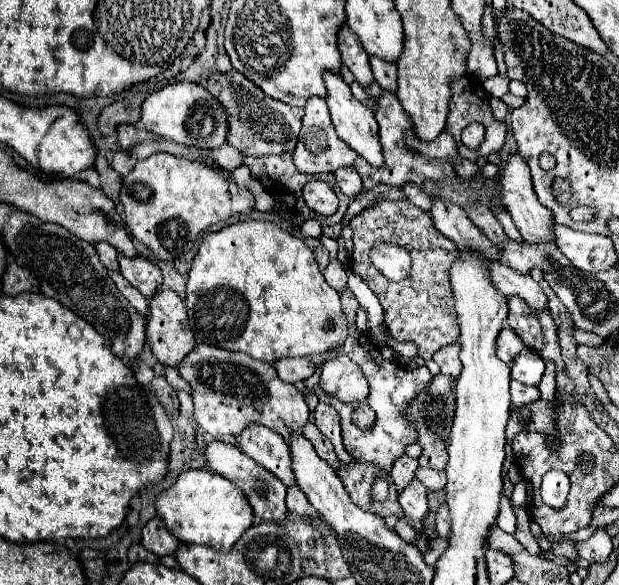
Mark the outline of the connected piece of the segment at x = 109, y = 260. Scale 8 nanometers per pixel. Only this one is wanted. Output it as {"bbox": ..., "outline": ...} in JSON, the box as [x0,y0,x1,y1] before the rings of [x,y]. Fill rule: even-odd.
{"bbox":[94,243,118,269],"outline":[[[96,243],[94,247],[96,247],[98,255],[100,255],[100,261],[102,261],[108,269],[116,269],[116,255],[118,255],[118,251],[116,251],[112,245],[108,245],[108,243]]]}

